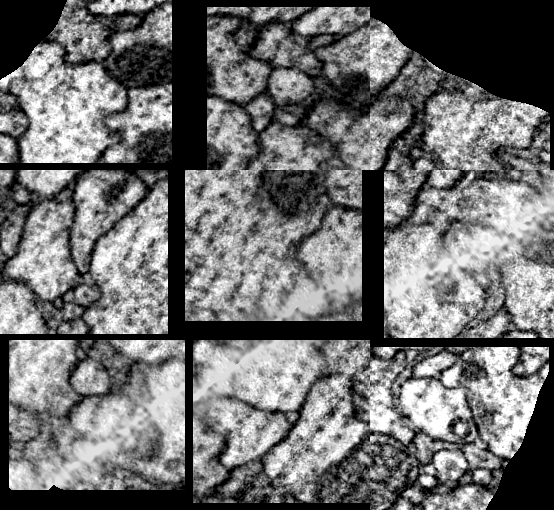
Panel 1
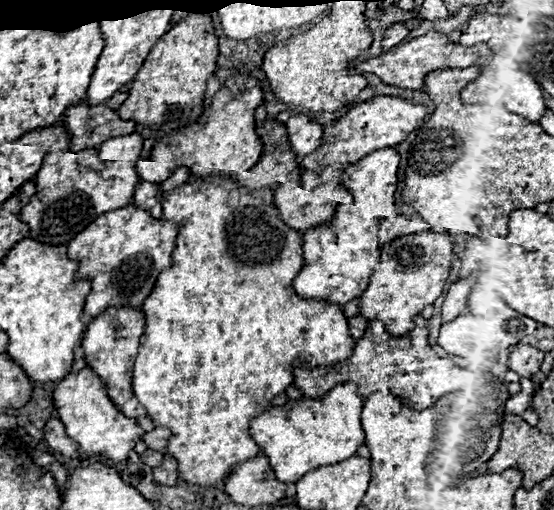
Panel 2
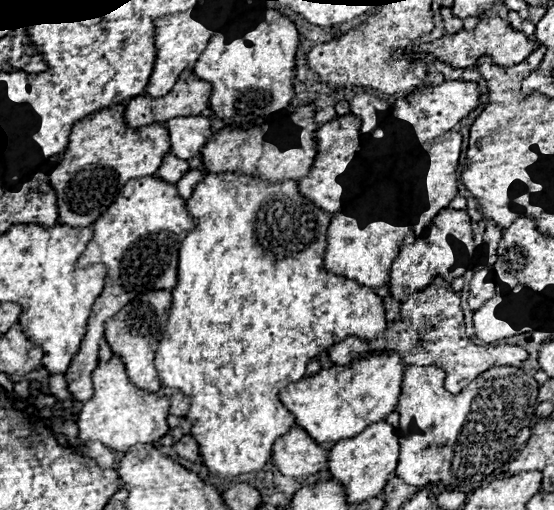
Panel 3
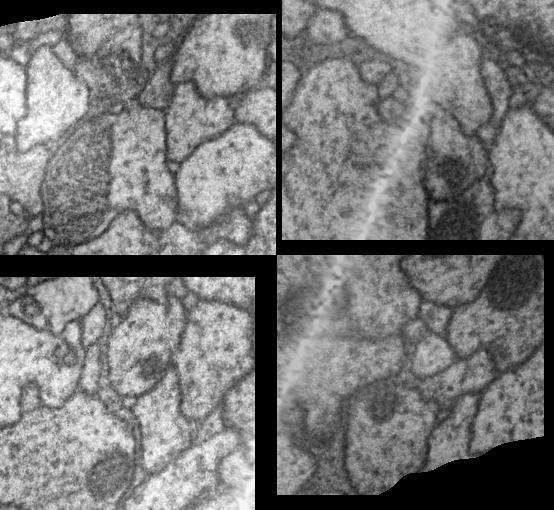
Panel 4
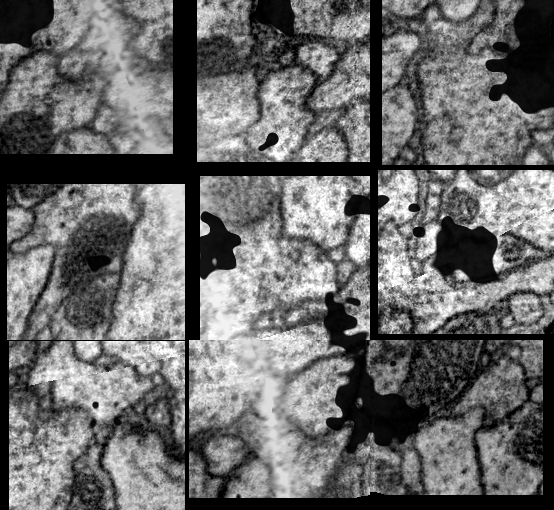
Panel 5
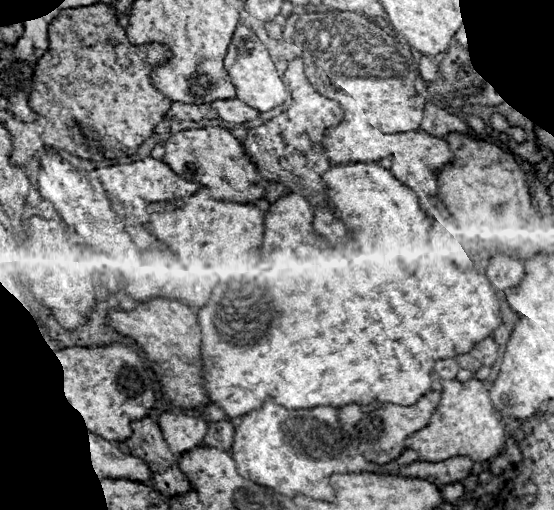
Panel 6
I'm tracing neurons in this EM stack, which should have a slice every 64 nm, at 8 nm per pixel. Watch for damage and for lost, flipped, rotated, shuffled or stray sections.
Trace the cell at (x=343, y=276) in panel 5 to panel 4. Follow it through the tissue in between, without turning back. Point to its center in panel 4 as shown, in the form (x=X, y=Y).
(x=176, y=287)

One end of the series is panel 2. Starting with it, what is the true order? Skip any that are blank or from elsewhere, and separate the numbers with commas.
2, 1, 4, 6, 3, 5

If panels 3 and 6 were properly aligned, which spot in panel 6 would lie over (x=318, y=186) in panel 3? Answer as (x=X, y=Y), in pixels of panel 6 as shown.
(x=200, y=286)

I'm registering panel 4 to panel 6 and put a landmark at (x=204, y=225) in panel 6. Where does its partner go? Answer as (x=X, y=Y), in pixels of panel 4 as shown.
(x=205, y=358)

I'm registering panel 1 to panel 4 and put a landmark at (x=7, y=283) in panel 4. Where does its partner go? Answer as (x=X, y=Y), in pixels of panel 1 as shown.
(x=458, y=460)

